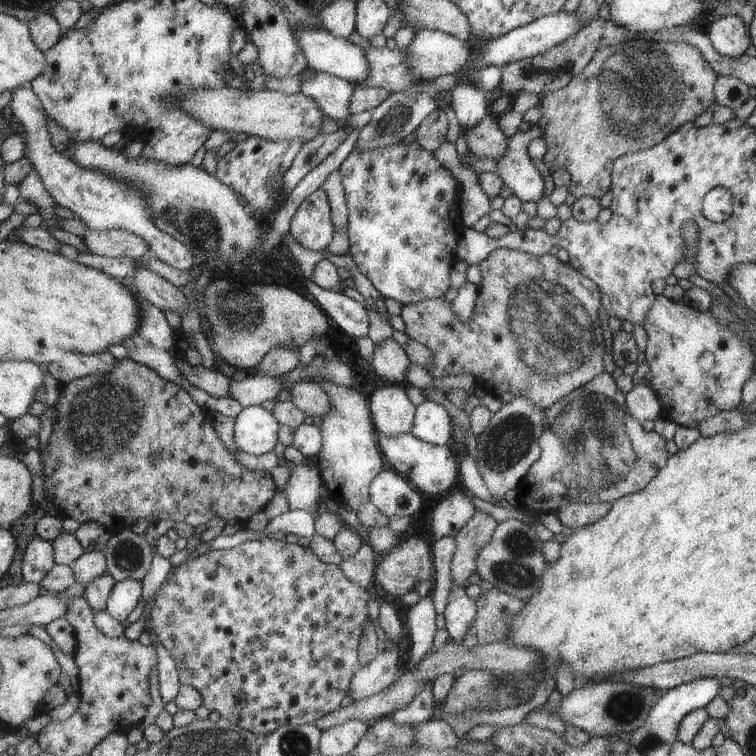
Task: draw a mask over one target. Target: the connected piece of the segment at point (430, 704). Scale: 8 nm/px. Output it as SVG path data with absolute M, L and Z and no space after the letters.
M428 682L412 702L392 714L392 719L396 724L420 724L428 721L436 709L438 701L433 696L433 682Z

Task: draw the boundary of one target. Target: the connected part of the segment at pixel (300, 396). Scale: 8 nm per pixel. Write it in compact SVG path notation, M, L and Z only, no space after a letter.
M318 381L296 382L291 387L292 404L301 408L308 416L326 416L330 414L331 397L324 392L324 387Z

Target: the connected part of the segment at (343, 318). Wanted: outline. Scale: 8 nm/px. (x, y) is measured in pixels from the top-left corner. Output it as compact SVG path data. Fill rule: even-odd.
M308 278L302 281L316 298L320 308L324 308L328 316L332 316L334 324L342 329L344 334L355 339L368 335L370 319L368 310L362 303L350 299L343 293L326 290Z

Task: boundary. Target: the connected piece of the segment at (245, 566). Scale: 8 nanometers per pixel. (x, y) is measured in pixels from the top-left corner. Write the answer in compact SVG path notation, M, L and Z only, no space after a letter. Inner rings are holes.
M274 538L244 542L228 550L209 550L193 560L187 560L175 567L175 571L166 576L155 594L153 606L148 614L152 620L152 630L157 640L170 652L176 663L182 685L190 685L203 694L203 705L208 710L216 710L221 718L244 730L266 736L276 728L286 724L304 725L322 719L334 712L346 698L358 667L359 644L368 625L368 600L370 592L352 581L340 568L340 564L325 563L310 547L277 541Z

